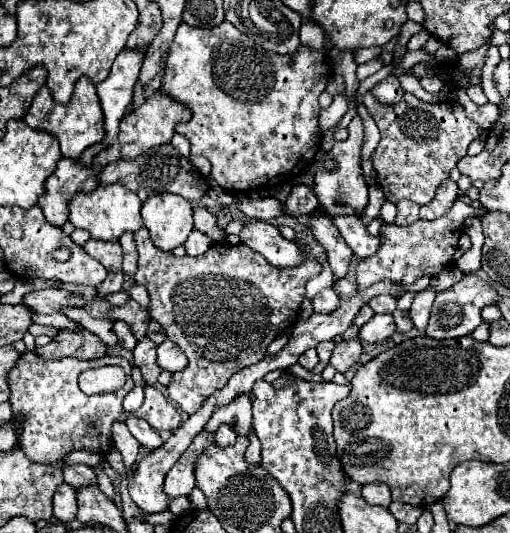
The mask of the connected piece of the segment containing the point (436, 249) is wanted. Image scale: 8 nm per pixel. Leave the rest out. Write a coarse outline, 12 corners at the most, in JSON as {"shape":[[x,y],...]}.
{"shape":[[455,202],[433,220],[385,224],[357,266],[357,290],[411,286],[449,266],[467,216]]}

